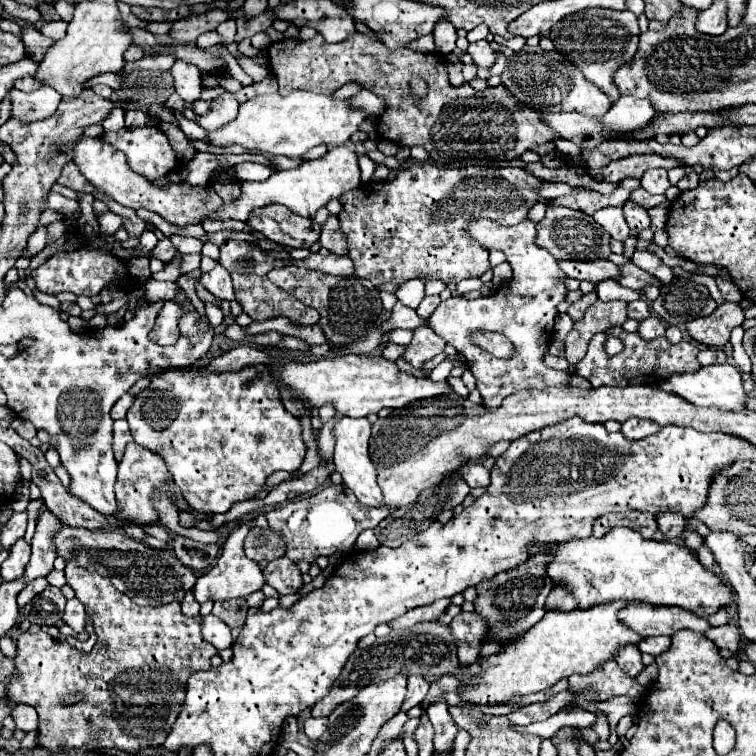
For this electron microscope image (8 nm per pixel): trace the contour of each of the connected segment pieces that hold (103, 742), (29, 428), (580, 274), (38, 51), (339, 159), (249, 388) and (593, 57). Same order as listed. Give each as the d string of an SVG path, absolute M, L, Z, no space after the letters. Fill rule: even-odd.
M66 561L64 573L68 585L76 591L76 597L86 605L86 615L92 619L98 641L90 653L80 653L68 643L60 643L50 637L46 631L34 635L22 633L16 641L16 671L12 677L14 683L8 685L8 699L36 709L40 717L38 745L48 751L94 751L112 747L126 753L138 753L146 747L162 745L176 721L176 715L180 713L188 677L194 671L210 669L210 657L218 653L212 643L204 641L200 633L200 619L186 617L176 601L160 607L138 607L130 597L112 587L106 577L86 571L74 561ZM64 695L84 695L84 699L74 705L64 705Z
M16 417L10 425L12 425L12 427L20 433L20 437L24 437L24 439L32 439L32 437L36 437L36 427L34 427L30 421L24 421L24 419Z
M596 259L592 263L558 261L558 265L568 277L574 277L574 279L580 279L580 281L590 281L594 285L608 281L608 279L614 279L614 281L620 279L620 267L614 265L612 261L604 261L604 259Z
M28 25L28 27L22 29L22 41L24 41L24 45L26 45L28 57L34 59L34 61L40 61L40 59L44 57L46 49L52 47L52 39L44 37L44 35L42 35L36 27L32 27L32 25Z
M334 147L324 157L316 161L302 161L300 167L292 171L274 171L266 181L244 181L242 183L242 195L222 205L220 211L214 213L214 219L238 219L246 221L250 211L256 207L264 207L270 203L282 203L290 211L302 217L312 217L320 207L324 207L330 199L338 199L344 195L344 191L352 191L360 187L360 167L358 167L358 155L352 151L352 147Z
M250 365L236 373L208 375L198 375L196 369L164 371L162 375L152 377L152 383L136 395L126 419L134 441L164 457L168 471L172 473L188 505L196 511L212 515L226 513L232 503L250 499L262 489L266 477L274 471L298 471L306 455L300 421L284 409L268 365Z
M600 7L572 13L550 29L550 39L556 51L560 51L560 55L564 55L566 59L572 59L572 63L580 67L584 77L596 87L600 87L600 91L604 91L612 99L612 103L620 99L620 93L616 91L616 83L612 75L624 63L632 61L638 49L638 37L640 37L640 29L634 13L600 9Z

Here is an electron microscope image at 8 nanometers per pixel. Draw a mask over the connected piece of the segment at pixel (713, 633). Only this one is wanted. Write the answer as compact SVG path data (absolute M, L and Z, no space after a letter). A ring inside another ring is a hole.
M734 623L722 625L722 627L712 627L706 637L718 647L718 649L726 649L730 651L734 657L740 653L740 643L742 643L742 635L740 629Z

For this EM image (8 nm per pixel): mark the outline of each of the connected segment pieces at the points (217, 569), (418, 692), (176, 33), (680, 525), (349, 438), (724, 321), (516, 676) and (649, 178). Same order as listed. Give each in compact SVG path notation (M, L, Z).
M232 535L226 539L222 555L218 557L218 563L204 575L198 577L196 585L194 585L194 597L198 603L204 601L216 601L216 599L228 599L228 597L248 597L254 591L260 591L264 585L264 575L258 567L256 561L248 559L242 551L240 545L232 543Z
M410 675L408 677L408 693L402 703L402 711L412 709L414 705L420 705L430 689L430 681L424 675Z
M214 7L204 11L204 15L190 15L182 21L176 21L172 25L170 37L174 39L174 43L194 43L202 33L214 31L226 19L230 19L228 11L216 11Z
M666 511L664 515L658 515L656 519L658 519L658 529L664 533L666 539L680 537L686 525L686 519L682 515L672 515L672 511Z
M340 417L334 423L334 429L332 429L332 435L336 439L334 465L336 465L336 471L344 479L344 485L354 491L354 495L358 497L360 503L364 503L368 507L378 507L382 503L382 491L380 491L380 487L376 483L376 467L372 465L372 461L368 457L370 431L372 431L372 425L370 425L370 421L366 417L362 417L362 419Z
M726 301L726 303L718 305L712 315L690 321L686 325L686 329L688 329L690 337L696 341L714 345L714 347L722 347L730 339L730 331L742 323L744 323L742 307L738 303Z
M612 601L604 605L590 607L588 611L574 609L570 613L548 611L532 631L524 633L516 643L510 643L500 651L500 655L492 655L488 661L480 661L482 675L474 679L462 679L466 691L462 695L464 701L476 705L502 705L510 701L514 695L528 695L548 689L550 685L566 679L574 673L588 675L602 667L602 663L614 659L614 655L626 645L638 645L644 637L640 633L624 627L618 619L618 611L626 607L626 601Z
M650 169L644 173L644 177L640 181L642 181L642 187L652 195L660 195L670 187L668 175L664 169Z

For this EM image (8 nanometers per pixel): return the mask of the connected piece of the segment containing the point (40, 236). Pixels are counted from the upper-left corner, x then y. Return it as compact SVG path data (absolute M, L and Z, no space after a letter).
M36 229L30 239L28 239L28 245L26 245L26 253L28 255L38 255L42 249L46 247L46 229Z

